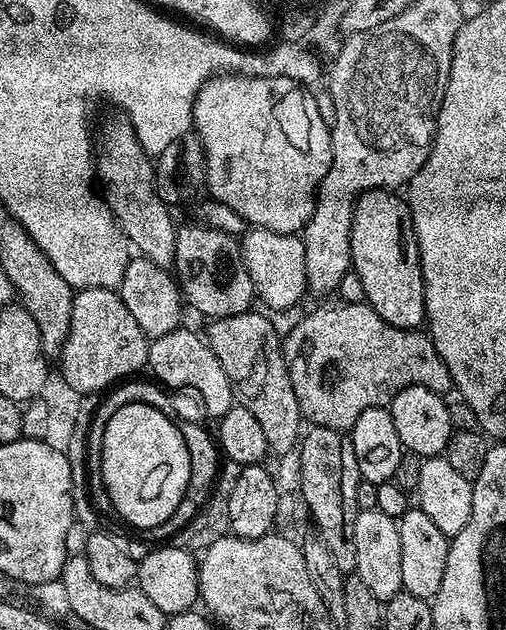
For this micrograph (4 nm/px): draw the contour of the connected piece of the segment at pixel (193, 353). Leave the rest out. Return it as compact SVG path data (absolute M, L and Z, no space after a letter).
M180 329L165 333L165 337L150 340L147 349L147 367L156 375L152 376L164 388L192 387L199 394L204 409L212 415L212 420L222 419L224 413L233 406L229 377L225 377L225 369L221 369L221 361L217 361L213 349L202 334L194 335L191 331Z

